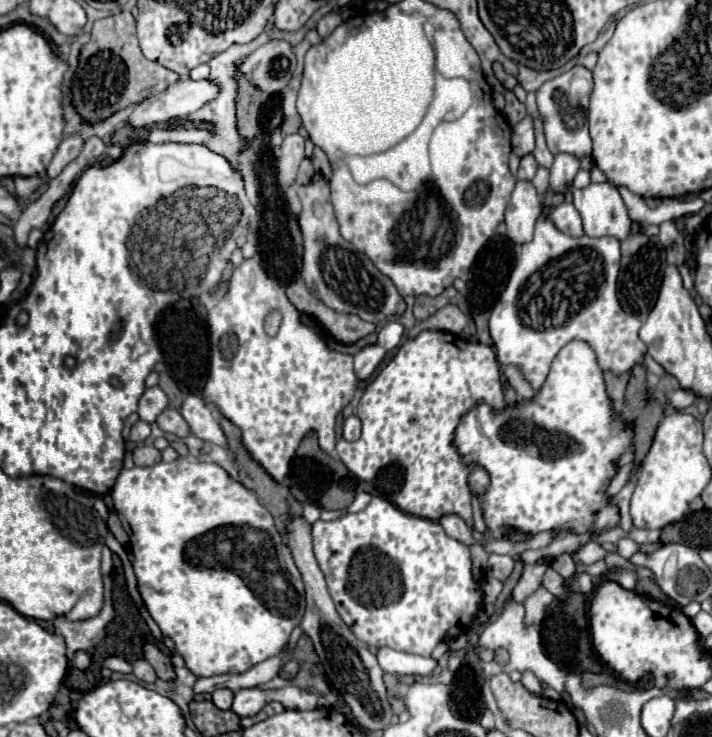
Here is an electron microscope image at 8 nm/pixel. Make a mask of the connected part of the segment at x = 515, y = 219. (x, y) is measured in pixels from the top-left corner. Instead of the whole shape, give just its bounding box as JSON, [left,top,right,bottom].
[505,182,541,244]

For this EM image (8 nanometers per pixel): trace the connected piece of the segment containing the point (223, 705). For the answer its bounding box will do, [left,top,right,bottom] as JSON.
[213,688,233,710]

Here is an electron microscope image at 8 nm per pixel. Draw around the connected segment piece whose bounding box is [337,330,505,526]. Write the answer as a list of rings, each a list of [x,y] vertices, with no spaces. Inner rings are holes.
[[[425,330],[417,338],[407,340],[383,366],[377,378],[369,384],[357,406],[357,418],[363,424],[363,434],[355,442],[339,440],[337,454],[341,462],[347,466],[347,470],[365,482],[371,482],[383,466],[395,462],[401,464],[405,474],[403,478],[405,484],[397,494],[395,504],[403,512],[429,520],[439,520],[445,514],[457,514],[471,526],[473,510],[471,510],[471,490],[467,478],[475,464],[467,464],[463,460],[463,454],[455,444],[455,430],[461,418],[483,402],[493,412],[501,412],[505,408],[503,388],[499,378],[499,362],[495,358],[493,348],[481,342],[469,342],[469,340],[465,342],[461,336],[449,332]]]

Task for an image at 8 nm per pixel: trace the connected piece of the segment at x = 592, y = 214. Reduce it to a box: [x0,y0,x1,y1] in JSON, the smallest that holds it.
[573,182,631,240]

